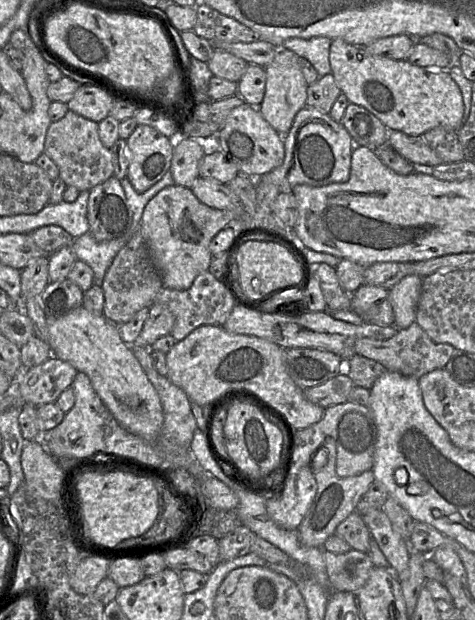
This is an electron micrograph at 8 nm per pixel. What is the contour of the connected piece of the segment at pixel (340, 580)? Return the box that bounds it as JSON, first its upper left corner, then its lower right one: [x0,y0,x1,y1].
[323,549,375,591]

